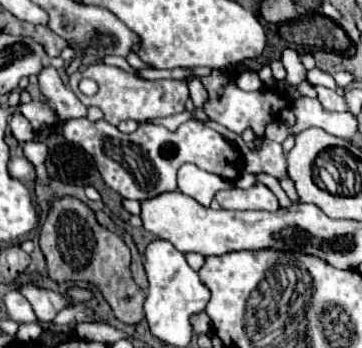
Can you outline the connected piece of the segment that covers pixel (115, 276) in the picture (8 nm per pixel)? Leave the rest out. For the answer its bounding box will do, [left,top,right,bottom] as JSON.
[40,197,146,325]

